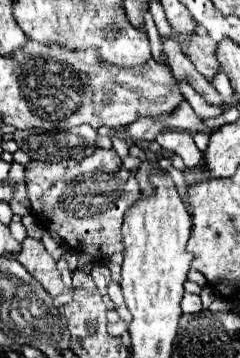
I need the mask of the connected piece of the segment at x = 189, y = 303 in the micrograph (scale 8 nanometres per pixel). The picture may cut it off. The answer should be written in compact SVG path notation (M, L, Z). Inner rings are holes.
M184 293L184 297L182 297L182 311L184 311L184 313L200 313L200 311L202 311L200 295Z

